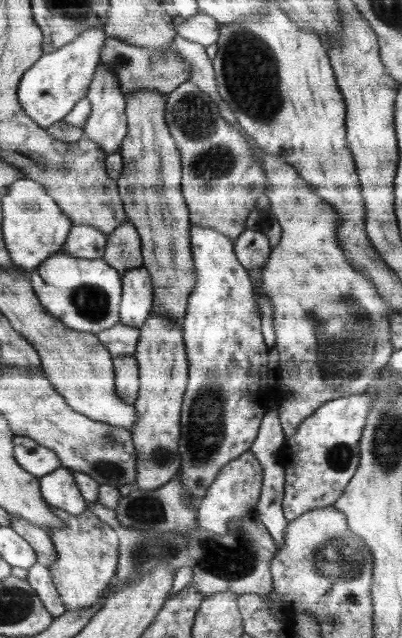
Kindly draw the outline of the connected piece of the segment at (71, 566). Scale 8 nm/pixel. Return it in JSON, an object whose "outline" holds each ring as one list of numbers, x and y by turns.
{"outline":[[51,507,51,510,65,522,62,529,47,530,58,554,58,559,48,565,56,591,66,611,92,608,117,575,121,555,120,535,113,526,101,521,89,510,78,516,69,515,66,511,54,507]]}

